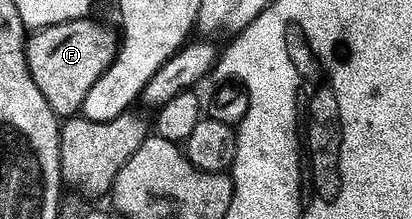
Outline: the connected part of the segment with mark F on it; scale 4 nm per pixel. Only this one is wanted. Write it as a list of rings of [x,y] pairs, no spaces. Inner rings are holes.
[[[87,17],[37,30],[25,44],[31,77],[61,119],[71,119],[83,110],[86,97],[119,53],[117,34],[115,37],[108,28],[92,20]]]

